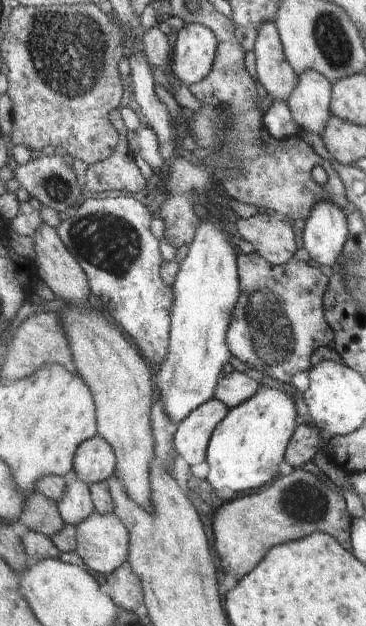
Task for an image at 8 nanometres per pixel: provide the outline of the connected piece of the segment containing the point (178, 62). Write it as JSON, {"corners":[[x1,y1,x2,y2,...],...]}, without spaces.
{"corners":[[185,23,175,42,168,71,172,80,187,87,200,83,215,64,216,35,201,23]]}

